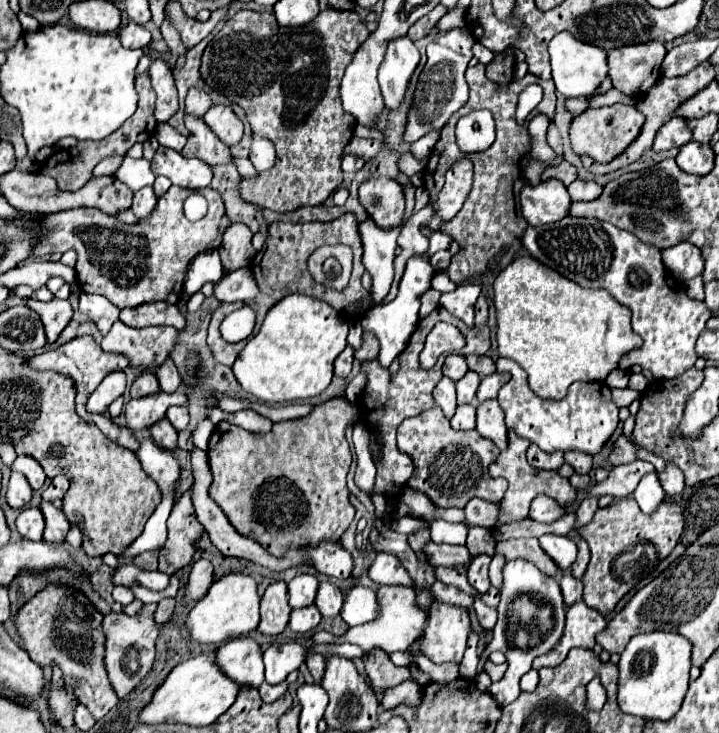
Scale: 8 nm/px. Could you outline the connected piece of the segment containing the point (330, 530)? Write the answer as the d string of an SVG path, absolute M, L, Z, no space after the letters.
M332 399L316 405L308 417L274 423L268 433L248 433L238 425L218 423L208 445L208 463L214 475L210 497L240 535L258 541L274 557L284 555L288 549L316 545L322 539L338 541L354 519L354 507L348 501L346 487L352 453L344 439L350 421L358 421L356 405L346 399Z

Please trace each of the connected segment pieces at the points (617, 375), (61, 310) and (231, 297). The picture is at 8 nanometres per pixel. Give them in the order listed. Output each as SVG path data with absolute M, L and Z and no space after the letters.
M616 369L616 371L612 371L612 373L606 377L606 383L608 383L610 387L624 389L624 387L628 387L628 377L630 377L630 371L620 371L620 369Z
M28 299L28 307L34 309L42 323L44 323L44 329L46 329L46 337L48 337L48 343L54 343L60 333L64 331L64 327L70 323L70 319L73 316L73 309L70 307L68 301L62 301L62 299L52 299L48 303L42 303L42 301L36 301L36 299Z
M240 269L224 275L214 285L214 297L222 303L234 303L234 301L250 301L258 293L256 281L250 273L250 269Z

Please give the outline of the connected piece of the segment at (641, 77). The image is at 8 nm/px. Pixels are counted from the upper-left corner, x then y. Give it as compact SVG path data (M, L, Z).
M660 41L628 45L608 51L608 75L614 89L626 95L644 95L658 79L666 49Z

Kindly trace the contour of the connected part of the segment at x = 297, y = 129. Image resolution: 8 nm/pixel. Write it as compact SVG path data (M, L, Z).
M242 9L230 17L208 43L200 67L202 79L214 91L238 103L246 111L252 131L270 139L276 147L276 163L270 171L256 173L256 177L244 177L240 181L238 193L244 201L276 213L288 213L300 207L322 205L342 185L344 173L340 169L340 159L344 147L354 135L356 119L344 113L338 89L344 69L368 35L370 31L354 11L324 9L316 15L316 19L312 19L312 23L302 27L280 27L270 11Z

